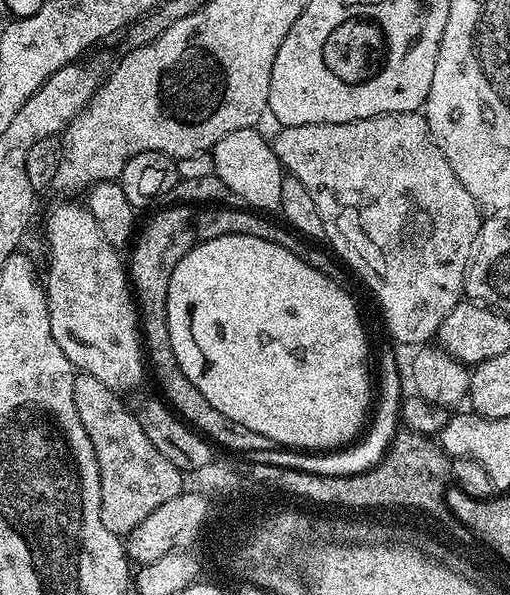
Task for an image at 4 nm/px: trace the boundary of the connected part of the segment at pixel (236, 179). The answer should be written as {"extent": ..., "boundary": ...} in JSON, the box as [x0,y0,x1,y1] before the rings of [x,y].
{"extent":[212,127,284,213],"boundary":[[[258,127],[236,129],[212,148],[214,157],[214,174],[228,185],[231,196],[241,201],[247,208],[259,213],[274,213],[281,205],[281,183],[284,178],[284,168],[276,157],[271,140],[261,135]]]}

